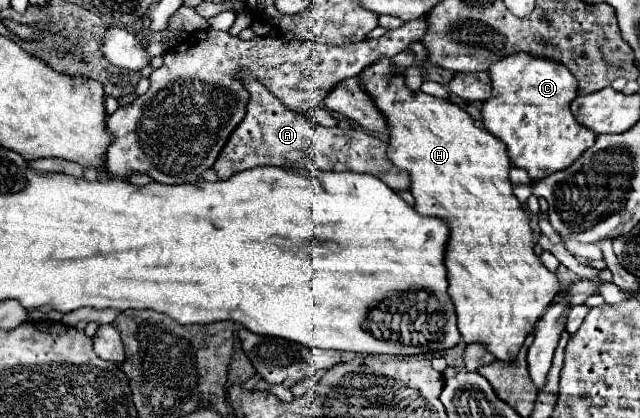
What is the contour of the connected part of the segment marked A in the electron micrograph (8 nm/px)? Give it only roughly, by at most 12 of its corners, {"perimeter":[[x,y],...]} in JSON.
{"perimeter":[[250,70],[246,116],[222,148],[220,180],[254,166],[398,170],[386,142],[288,110]]}

